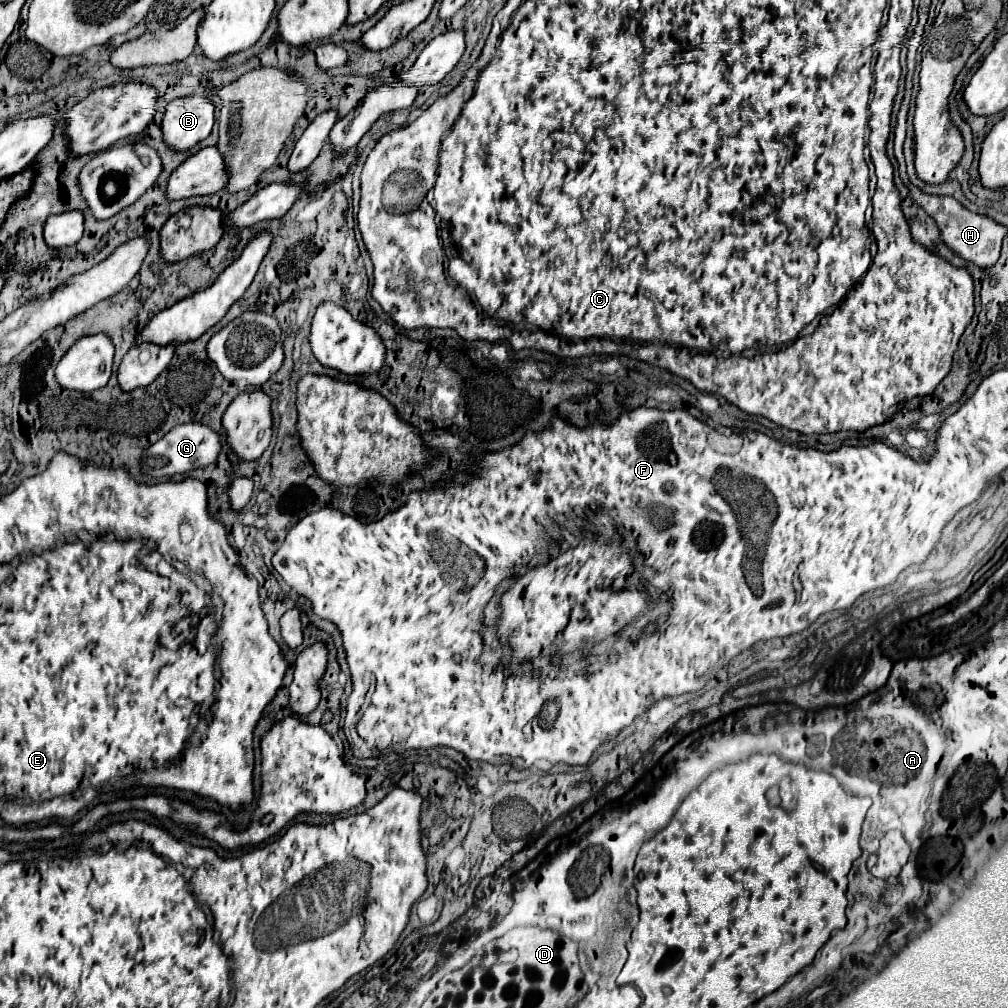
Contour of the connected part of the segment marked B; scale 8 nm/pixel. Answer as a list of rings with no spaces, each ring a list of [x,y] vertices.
[[[180,97],[168,103],[162,133],[176,151],[188,151],[204,141],[214,125],[214,105],[206,97]]]

